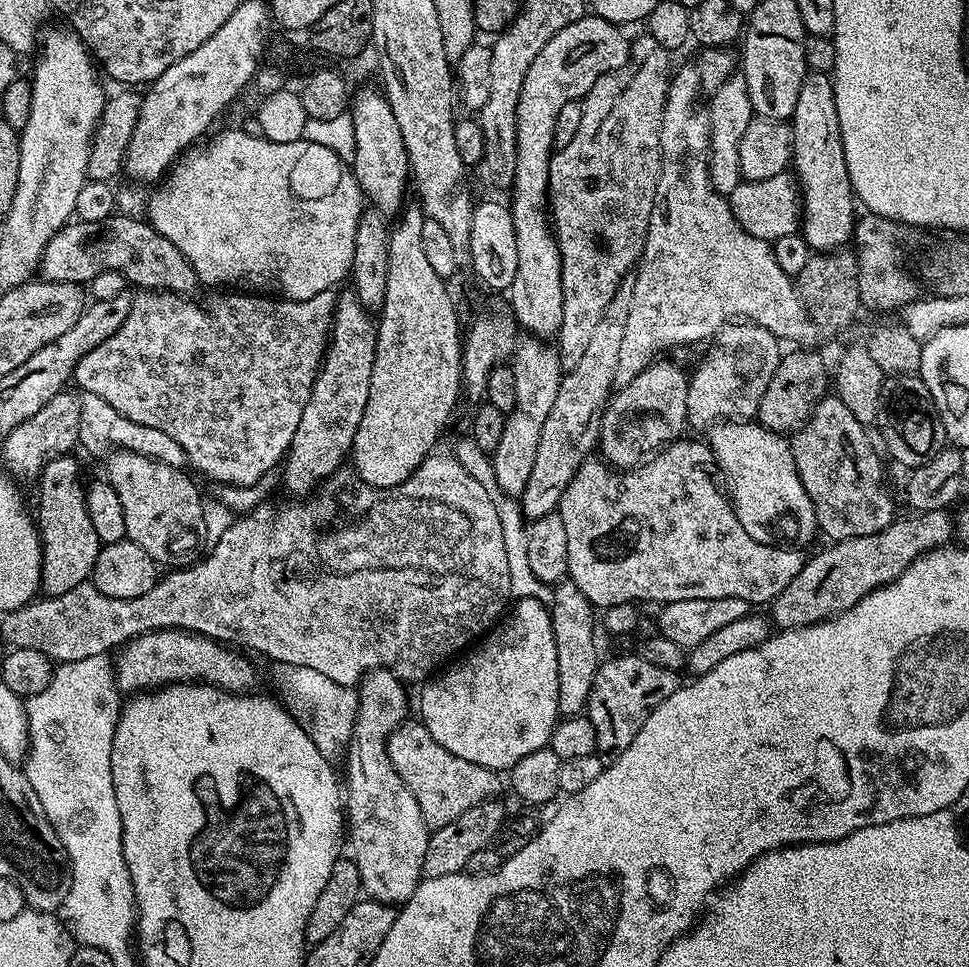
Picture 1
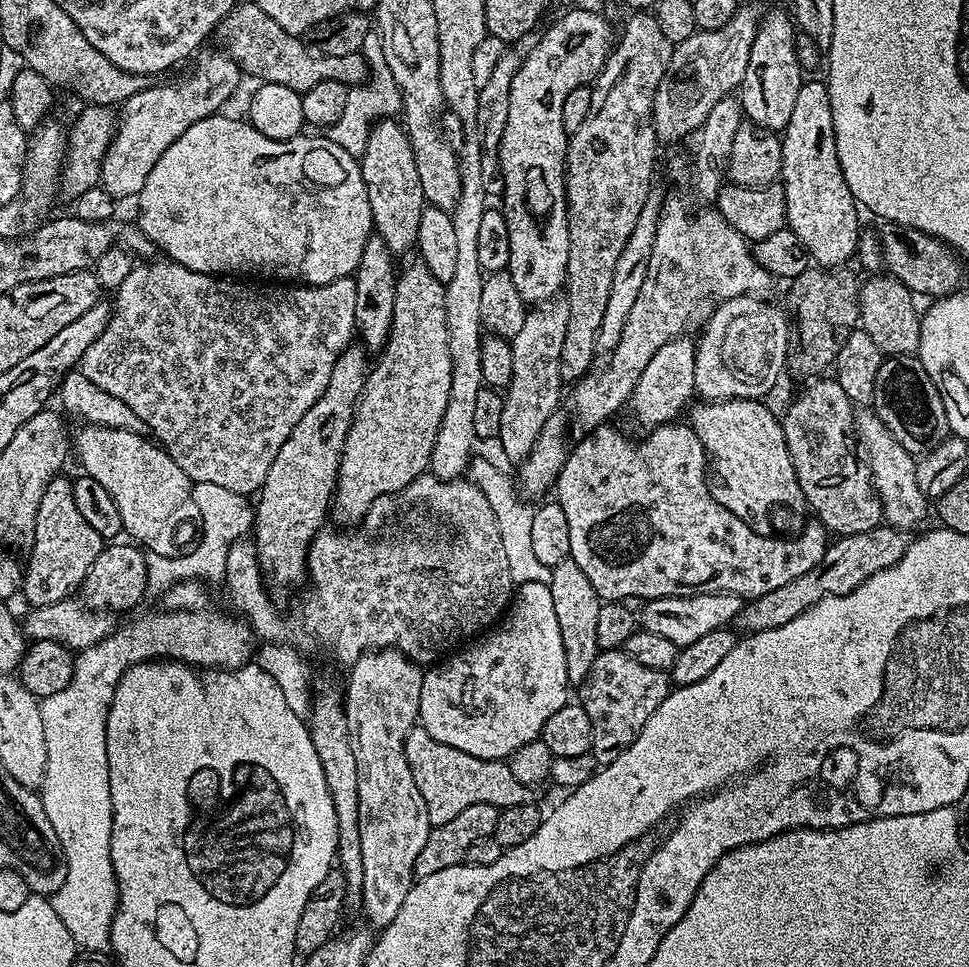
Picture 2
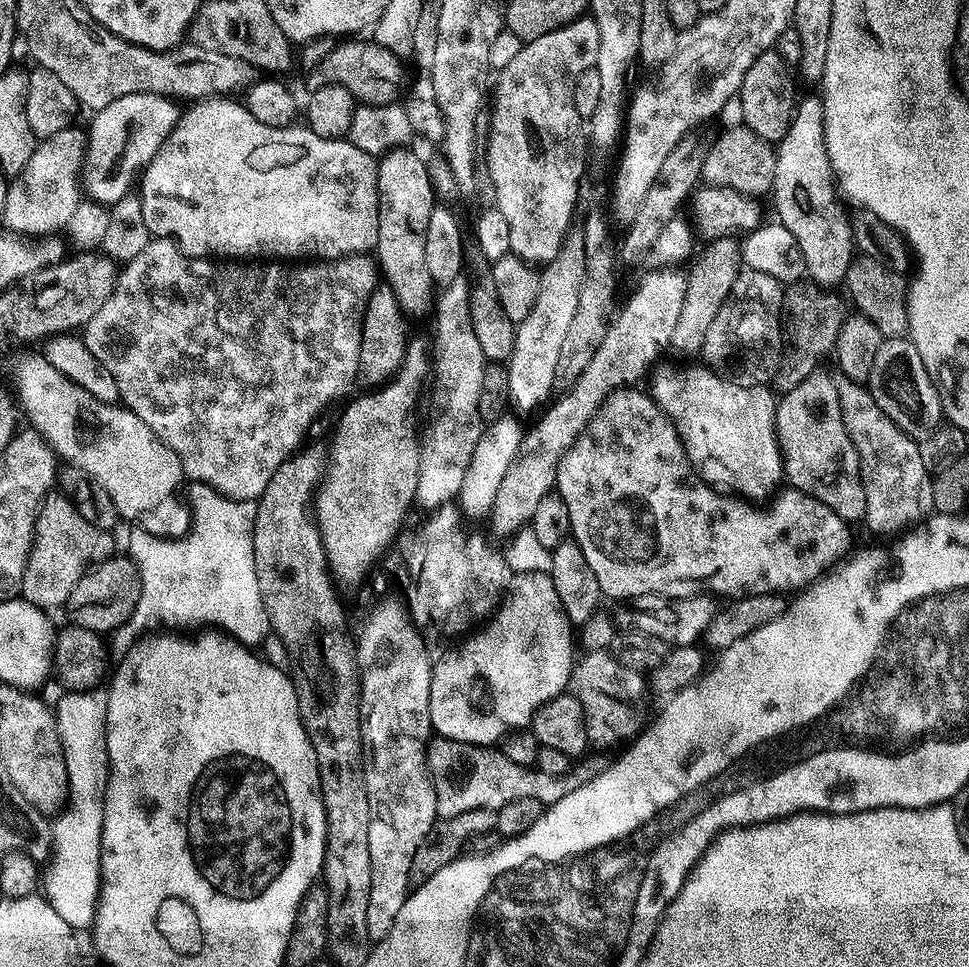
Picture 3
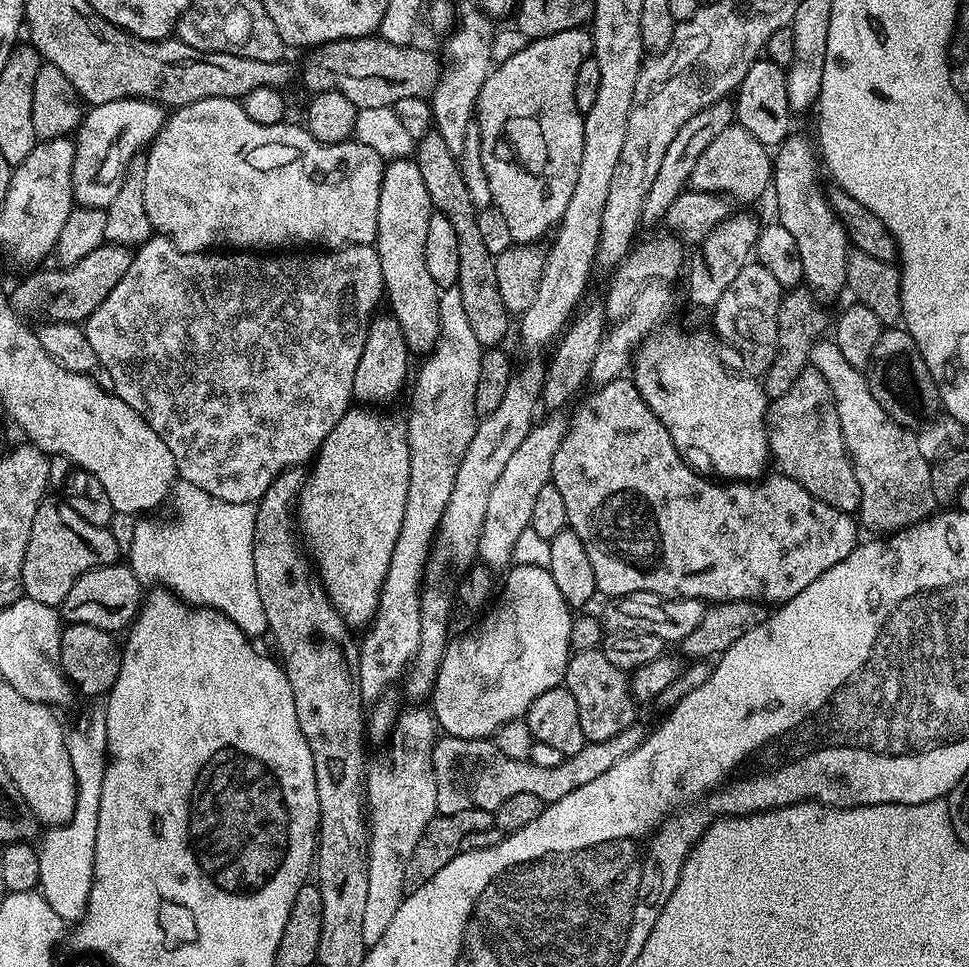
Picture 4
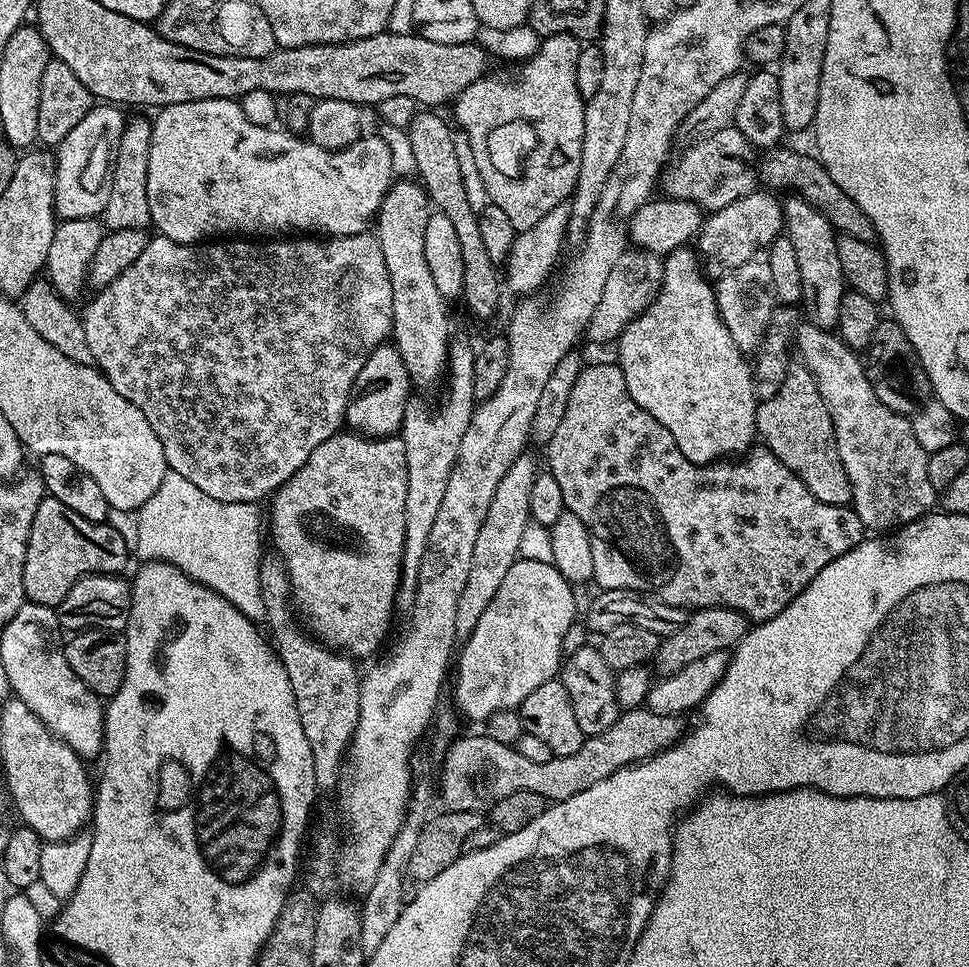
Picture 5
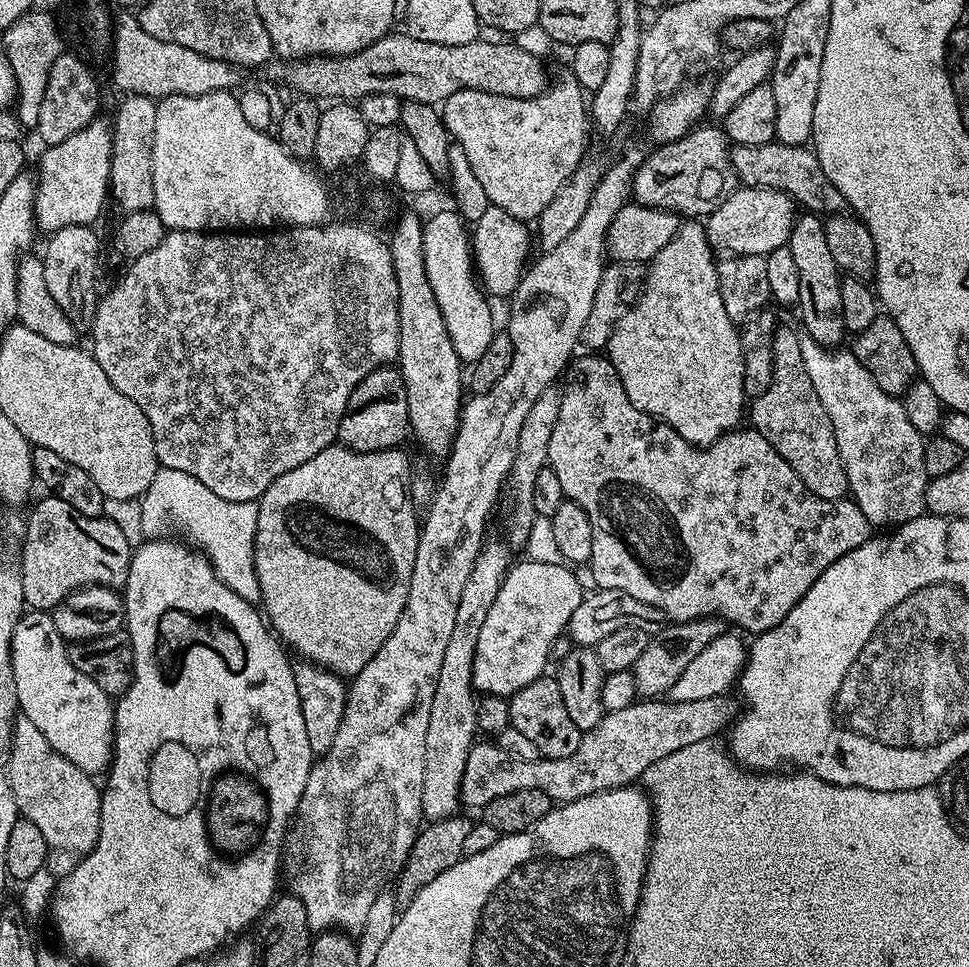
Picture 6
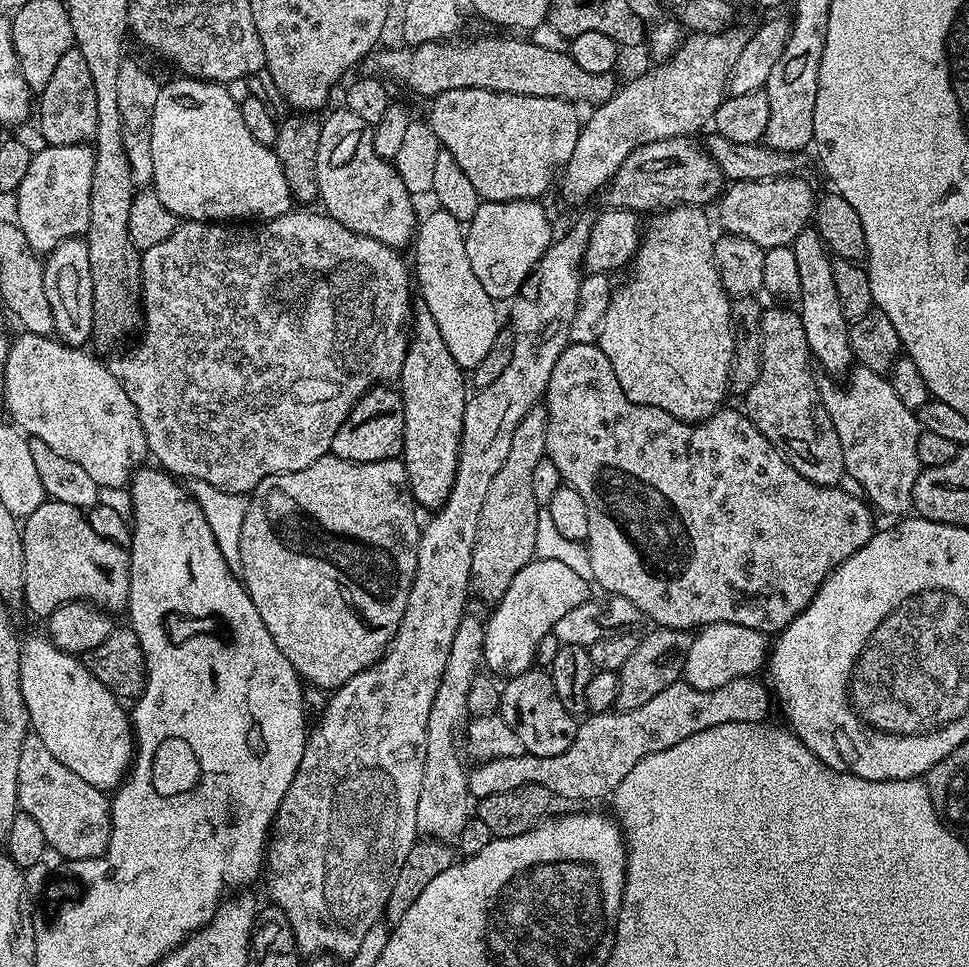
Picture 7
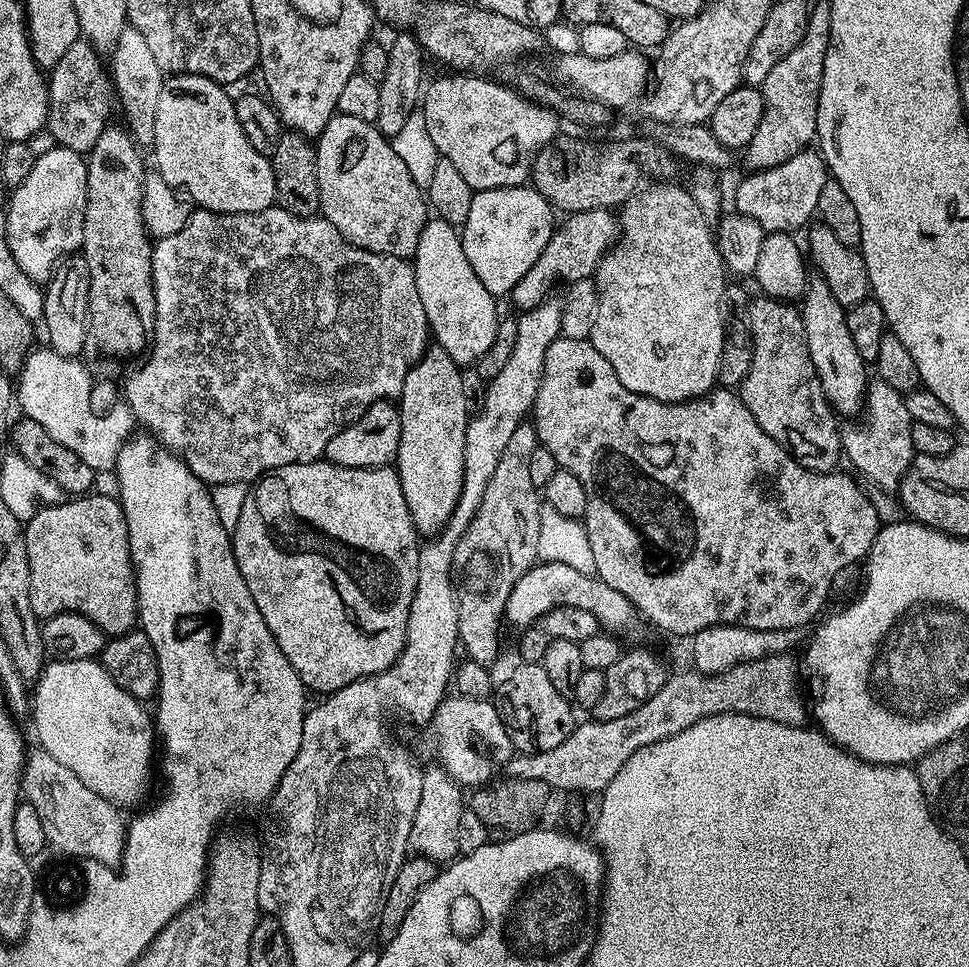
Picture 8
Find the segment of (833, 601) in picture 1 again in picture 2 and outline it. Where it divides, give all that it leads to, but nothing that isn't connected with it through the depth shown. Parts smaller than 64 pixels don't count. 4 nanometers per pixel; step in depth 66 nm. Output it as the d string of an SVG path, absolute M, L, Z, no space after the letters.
M889 526L833 539L822 562L818 562L814 570L806 570L802 578L794 578L794 582L786 582L786 586L778 586L778 590L770 590L770 594L757 596L751 602L745 603L736 615L735 631L751 634L762 630L778 630L778 626L786 626L786 622L798 618L798 614L802 614L822 598L850 594L862 582L866 582L866 578L878 574L878 570L894 566L908 549L909 543L910 536L907 531Z

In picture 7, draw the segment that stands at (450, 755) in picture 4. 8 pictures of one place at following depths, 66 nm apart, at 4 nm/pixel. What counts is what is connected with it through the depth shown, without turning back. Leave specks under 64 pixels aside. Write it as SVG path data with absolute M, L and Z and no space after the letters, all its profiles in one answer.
M755 675L734 678L718 689L698 690L694 686L681 682L666 686L662 694L654 694L646 706L638 706L638 710L626 710L621 712L597 712L589 715L589 720L579 721L574 742L570 742L570 750L562 750L562 754L553 756L511 756L510 758L494 758L485 760L475 765L468 774L468 792L477 801L490 798L490 794L502 794L505 790L518 790L518 786L533 784L534 786L546 786L553 797L564 800L600 800L611 797L616 787L638 766L642 758L650 754L658 754L662 750L670 750L682 738L690 738L690 734L698 734L702 730L710 730L710 726L718 726L726 722L746 722L747 724L759 724L767 721L768 696L770 700L770 688L763 679L758 680Z

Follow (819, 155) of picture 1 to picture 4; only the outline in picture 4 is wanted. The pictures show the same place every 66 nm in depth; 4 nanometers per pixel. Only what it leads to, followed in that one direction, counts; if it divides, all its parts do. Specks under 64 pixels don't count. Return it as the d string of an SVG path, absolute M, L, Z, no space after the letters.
M789 135L779 145L774 156L774 175L771 187L776 188L776 212L778 223L794 238L798 246L798 254L802 257L804 284L817 297L836 296L845 291L848 279L846 266L850 241L836 211L830 206L825 185L820 185L822 164L818 159L817 149L804 136Z

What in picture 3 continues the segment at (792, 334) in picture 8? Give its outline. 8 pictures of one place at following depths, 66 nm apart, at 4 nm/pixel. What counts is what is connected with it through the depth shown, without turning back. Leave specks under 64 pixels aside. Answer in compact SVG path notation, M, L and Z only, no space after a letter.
M817 370L810 374L810 378L798 382L794 390L783 393L776 406L776 440L780 443L780 457L784 460L784 475L791 487L822 502L822 506L828 506L845 522L860 522L864 520L864 512L867 510L866 490L863 489L860 477L859 454L843 425L837 385L837 381L832 381L824 370Z

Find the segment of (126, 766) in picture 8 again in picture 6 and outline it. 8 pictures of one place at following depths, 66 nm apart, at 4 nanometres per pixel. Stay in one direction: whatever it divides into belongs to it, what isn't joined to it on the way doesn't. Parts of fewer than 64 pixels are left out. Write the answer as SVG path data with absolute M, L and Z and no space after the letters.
M28 610L21 616L14 630L12 639L12 665L14 666L14 686L18 686L18 702L23 719L34 722L42 734L46 734L46 742L54 746L58 754L62 754L74 766L89 774L103 773L112 762L112 746L116 731L116 713L113 697L107 696L82 670L78 670L68 657L69 645L58 634L58 626L54 626L51 611Z

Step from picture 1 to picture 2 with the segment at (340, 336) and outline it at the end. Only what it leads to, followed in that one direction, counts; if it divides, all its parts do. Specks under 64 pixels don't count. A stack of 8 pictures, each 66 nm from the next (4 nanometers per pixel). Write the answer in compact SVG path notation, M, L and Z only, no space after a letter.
M359 342L349 344L348 349L338 358L338 362L334 362L334 370L330 370L330 382L326 382L326 390L318 398L318 402L314 402L314 406L310 406L310 410L306 410L306 414L302 414L298 426L294 426L294 430L290 430L290 438L286 438L286 442L282 442L282 450L278 450L278 458L274 458L274 462L270 462L270 470L266 470L264 484L260 487L258 493L260 501L255 501L254 504L254 543L256 545L256 559L260 561L260 570L265 581L272 583L273 580L280 588L288 588L295 580L305 579L308 576L308 550L312 547L312 541L317 538L318 533L321 531L319 528L323 526L328 512L330 516L330 509L334 504L336 480L340 476L342 450L346 446L346 434L350 434L350 426L356 413L356 404L360 401L360 395L364 389L364 381L368 379L369 371L370 356L364 345Z

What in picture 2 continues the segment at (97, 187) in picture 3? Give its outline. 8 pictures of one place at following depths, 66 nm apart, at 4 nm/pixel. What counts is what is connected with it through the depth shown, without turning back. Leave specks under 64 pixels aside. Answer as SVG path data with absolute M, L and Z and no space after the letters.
M223 50L203 52L195 57L196 72L173 84L153 83L124 101L118 112L116 134L106 150L100 171L100 184L111 196L139 196L158 158L162 158L194 122L217 115L223 109L220 107L235 94L242 81L240 65Z

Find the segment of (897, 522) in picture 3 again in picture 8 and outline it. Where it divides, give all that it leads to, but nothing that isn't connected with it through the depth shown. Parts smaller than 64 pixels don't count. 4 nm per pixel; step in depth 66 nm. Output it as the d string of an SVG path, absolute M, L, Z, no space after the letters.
M873 379L865 392L864 423L852 424L841 431L843 455L860 470L875 487L897 491L916 453L912 444L912 419L906 409L903 393L880 379Z

